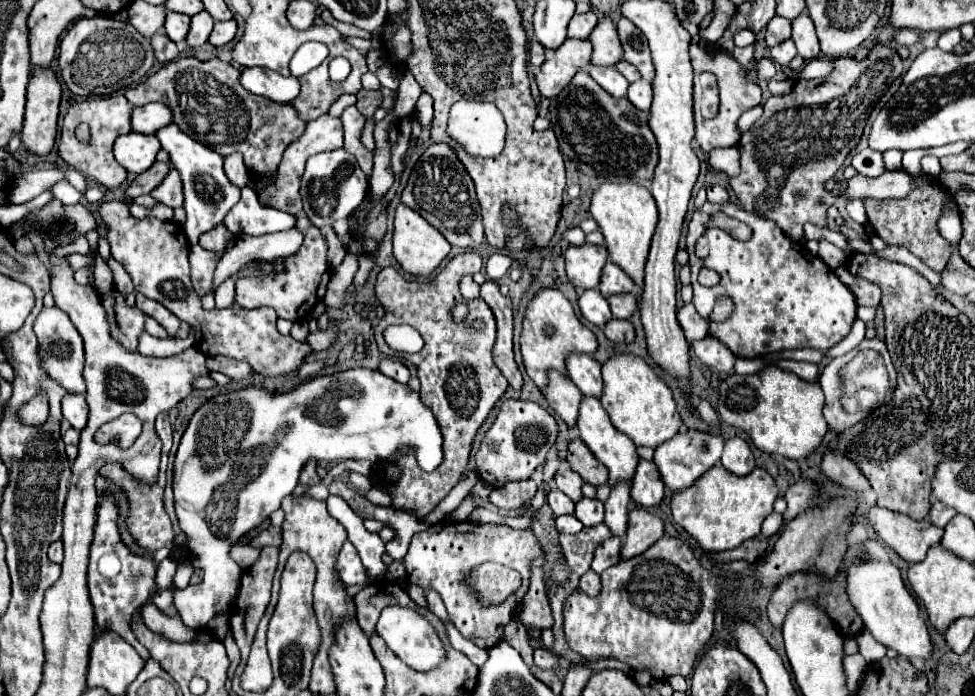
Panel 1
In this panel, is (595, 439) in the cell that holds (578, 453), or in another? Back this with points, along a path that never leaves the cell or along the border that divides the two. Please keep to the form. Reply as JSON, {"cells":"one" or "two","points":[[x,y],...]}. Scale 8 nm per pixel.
{"cells":"two","points":[[580,438],[588,446],[588,449],[592,451],[594,457],[596,457],[598,461],[604,463],[604,465],[608,468],[608,484]]}

